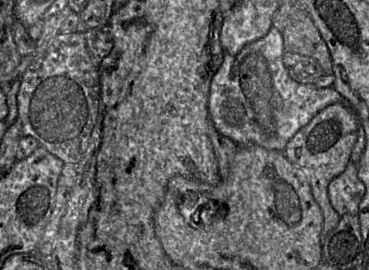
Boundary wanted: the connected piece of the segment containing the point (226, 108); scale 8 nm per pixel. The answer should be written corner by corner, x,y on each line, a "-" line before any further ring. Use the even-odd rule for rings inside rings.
272,27
266,36
245,45
240,52
224,53
222,64
211,79
208,96
211,124
238,147
256,145
267,150
283,151
290,139
327,106
343,103
350,107
333,88
317,88
294,81
283,64
284,53
282,35

